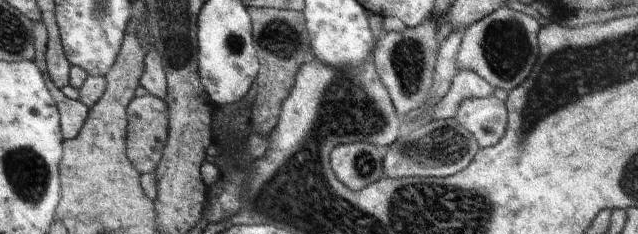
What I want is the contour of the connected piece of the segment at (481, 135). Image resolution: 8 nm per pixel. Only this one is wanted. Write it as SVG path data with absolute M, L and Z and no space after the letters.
M494 94L487 98L465 99L453 118L475 137L481 148L496 145L507 128L505 102Z

